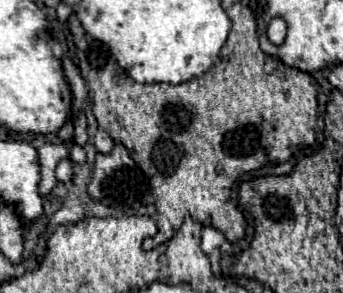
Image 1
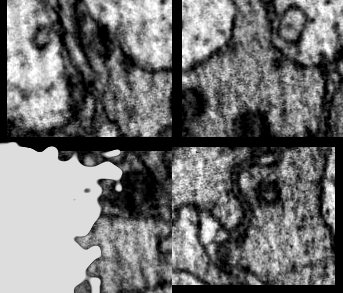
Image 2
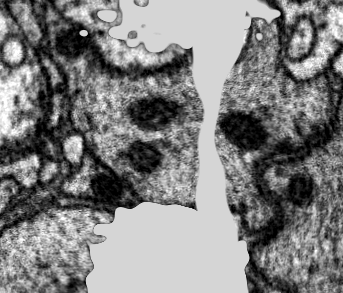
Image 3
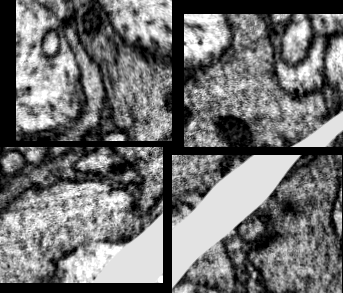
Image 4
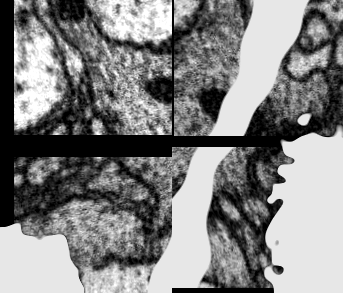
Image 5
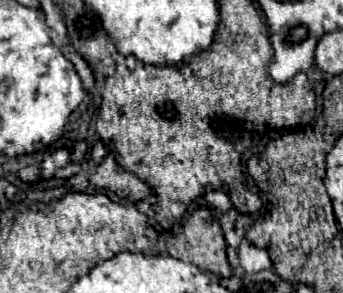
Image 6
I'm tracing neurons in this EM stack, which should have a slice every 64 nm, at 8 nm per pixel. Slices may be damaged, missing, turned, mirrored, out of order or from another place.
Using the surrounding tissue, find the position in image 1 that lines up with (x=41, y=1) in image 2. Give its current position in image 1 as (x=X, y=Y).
(x=29, y=10)

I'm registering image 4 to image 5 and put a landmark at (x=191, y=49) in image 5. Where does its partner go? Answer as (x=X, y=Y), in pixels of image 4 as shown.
(x=212, y=79)

